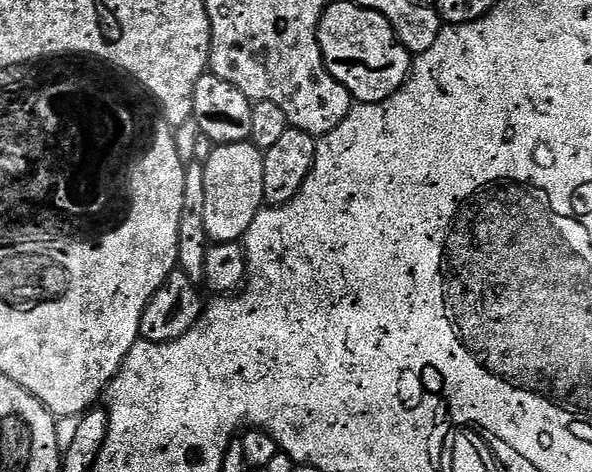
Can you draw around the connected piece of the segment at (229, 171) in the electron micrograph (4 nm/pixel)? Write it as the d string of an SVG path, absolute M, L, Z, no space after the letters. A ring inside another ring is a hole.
M245 140L236 144L216 144L208 160L202 163L205 170L203 217L208 241L216 244L239 242L249 226L253 226L253 218L257 218L265 204L263 153L264 149Z

